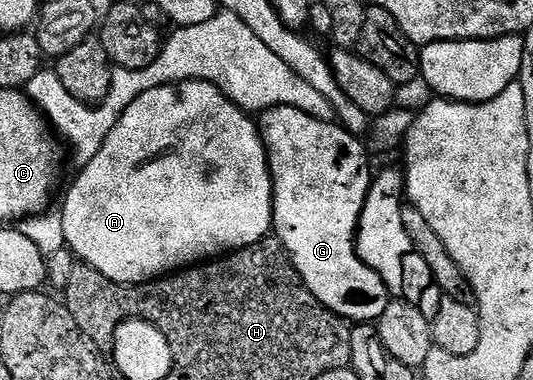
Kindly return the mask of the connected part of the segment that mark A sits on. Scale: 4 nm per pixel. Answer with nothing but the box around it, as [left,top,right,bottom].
[59,81,273,285]

